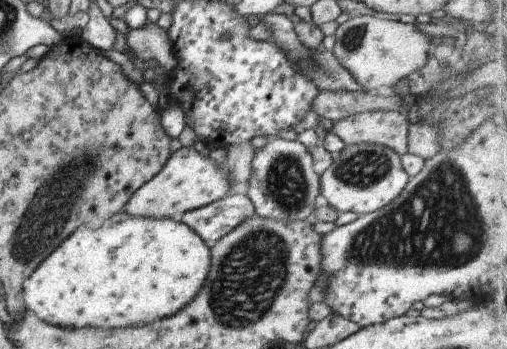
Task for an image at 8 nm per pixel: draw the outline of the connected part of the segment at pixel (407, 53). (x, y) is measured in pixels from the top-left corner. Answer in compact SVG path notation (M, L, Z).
M358 16L340 24L335 34L333 54L367 91L385 92L393 85L421 69L429 59L432 37L426 36L412 23Z

